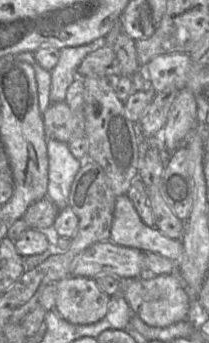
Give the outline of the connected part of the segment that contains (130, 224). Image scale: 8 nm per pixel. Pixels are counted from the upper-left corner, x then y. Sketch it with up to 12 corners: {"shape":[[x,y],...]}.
{"shape":[[127,195],[116,197],[110,240],[176,264],[181,239],[144,224]]}

